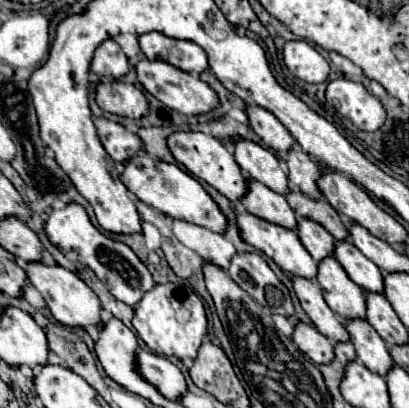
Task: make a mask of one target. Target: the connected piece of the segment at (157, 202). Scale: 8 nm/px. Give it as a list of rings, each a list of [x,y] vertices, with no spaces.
[[[147,151],[139,153],[139,157],[135,157],[135,161],[131,161],[131,165],[125,165],[125,169],[121,173],[121,181],[133,195],[137,195],[139,201],[155,207],[157,211],[169,215],[171,219],[189,221],[189,223],[207,227],[209,231],[215,231],[215,233],[225,233],[225,229],[227,229],[225,215],[221,213],[219,205],[211,199],[211,195],[203,189],[203,185],[197,179],[193,179],[189,173],[181,171],[177,165],[151,157]]]

